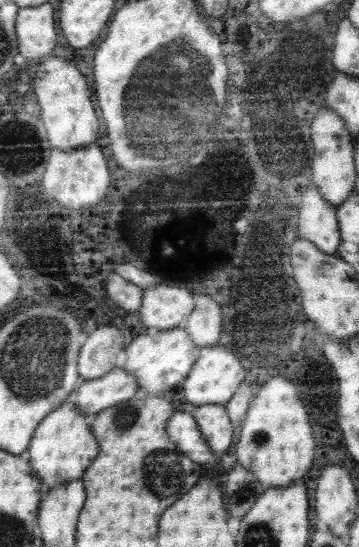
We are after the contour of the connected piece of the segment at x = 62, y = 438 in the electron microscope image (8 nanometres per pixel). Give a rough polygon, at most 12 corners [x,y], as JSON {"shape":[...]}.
{"shape":[[65,401],[25,454],[44,490],[79,481],[97,457],[90,418]]}

